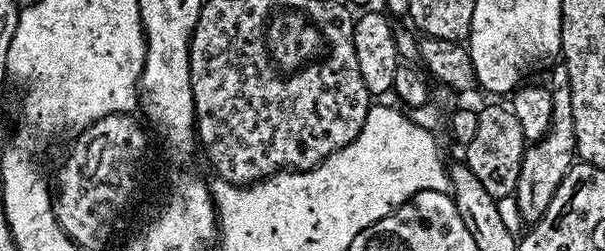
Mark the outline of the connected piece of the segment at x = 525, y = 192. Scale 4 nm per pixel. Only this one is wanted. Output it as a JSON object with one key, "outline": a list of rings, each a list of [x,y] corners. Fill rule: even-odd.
{"outline":[[[558,64],[549,71],[548,89],[552,96],[552,120],[548,132],[539,142],[529,143],[520,164],[520,176],[514,189],[514,198],[522,217],[527,223],[533,224],[544,216],[552,196],[556,196],[556,188],[564,180],[564,176],[576,161],[576,136],[572,120],[572,80],[568,80],[568,68]],[[555,69],[555,70],[554,70]],[[554,70],[554,71],[553,71]]]}

